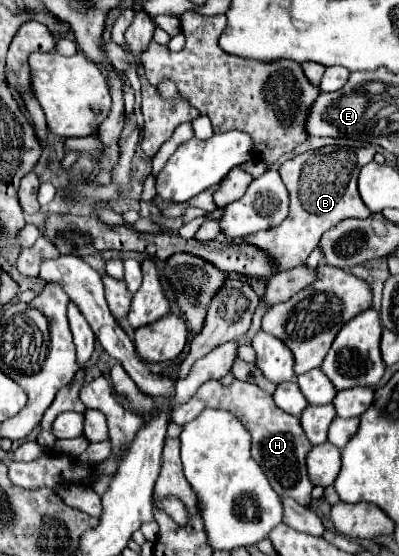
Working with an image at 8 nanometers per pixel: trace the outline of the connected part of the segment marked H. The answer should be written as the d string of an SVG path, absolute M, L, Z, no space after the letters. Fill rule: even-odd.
M238 379L232 385L222 385L218 381L206 381L190 397L186 405L180 405L178 409L174 409L174 415L172 415L174 423L186 425L194 417L198 417L204 407L228 409L242 421L242 425L252 435L252 457L262 467L272 489L280 497L284 497L284 487L288 485L312 485L306 473L306 453L312 449L312 445L308 437L304 435L304 429L300 427L300 419L278 409L272 395L262 391L258 385L238 381ZM274 469L276 469L276 477L274 477Z

